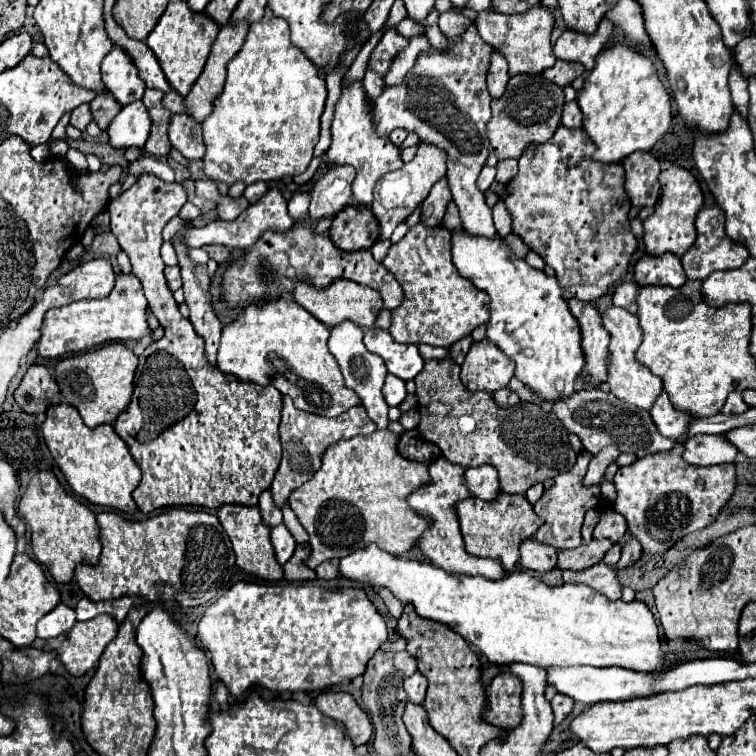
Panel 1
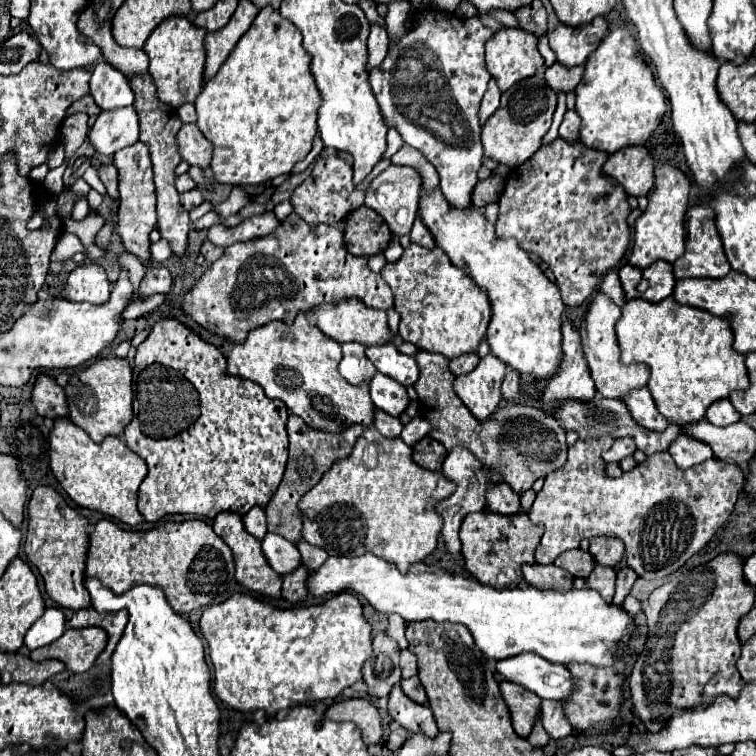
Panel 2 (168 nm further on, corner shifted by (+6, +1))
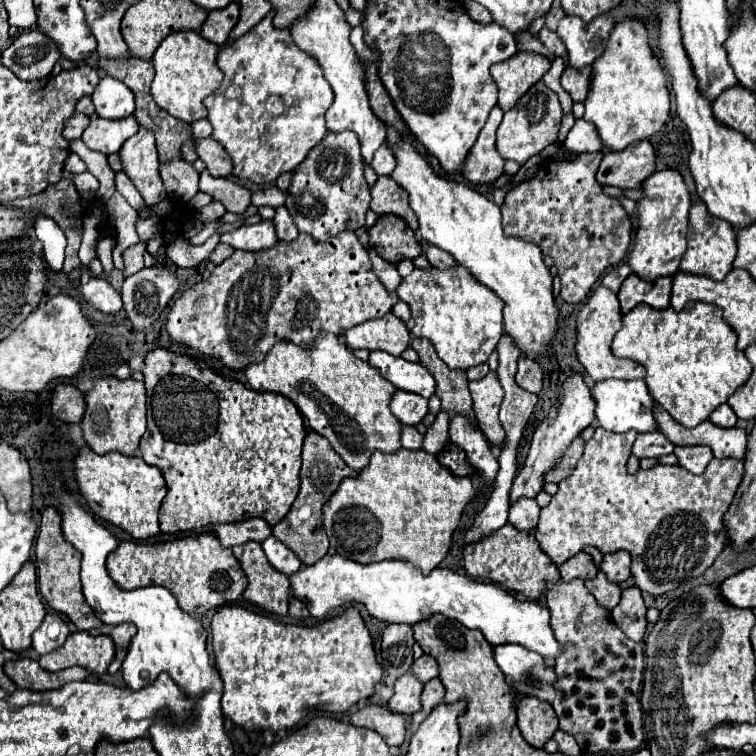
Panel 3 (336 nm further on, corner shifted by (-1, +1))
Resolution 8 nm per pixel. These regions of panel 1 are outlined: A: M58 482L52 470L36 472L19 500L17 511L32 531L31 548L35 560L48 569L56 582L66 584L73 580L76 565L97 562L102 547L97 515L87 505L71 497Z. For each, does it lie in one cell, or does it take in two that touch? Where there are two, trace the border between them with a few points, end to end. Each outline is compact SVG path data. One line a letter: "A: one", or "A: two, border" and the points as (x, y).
A: one

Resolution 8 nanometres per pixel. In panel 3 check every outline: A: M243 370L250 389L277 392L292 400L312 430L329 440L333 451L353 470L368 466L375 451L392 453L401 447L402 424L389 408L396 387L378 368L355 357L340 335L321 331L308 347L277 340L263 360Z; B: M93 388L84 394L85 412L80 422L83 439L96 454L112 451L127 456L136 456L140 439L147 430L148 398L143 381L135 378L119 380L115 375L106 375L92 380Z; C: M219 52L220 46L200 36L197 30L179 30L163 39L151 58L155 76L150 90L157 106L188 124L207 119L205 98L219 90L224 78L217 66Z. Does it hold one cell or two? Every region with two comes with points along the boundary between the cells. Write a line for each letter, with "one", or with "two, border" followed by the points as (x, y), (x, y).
A: one
B: one
C: one

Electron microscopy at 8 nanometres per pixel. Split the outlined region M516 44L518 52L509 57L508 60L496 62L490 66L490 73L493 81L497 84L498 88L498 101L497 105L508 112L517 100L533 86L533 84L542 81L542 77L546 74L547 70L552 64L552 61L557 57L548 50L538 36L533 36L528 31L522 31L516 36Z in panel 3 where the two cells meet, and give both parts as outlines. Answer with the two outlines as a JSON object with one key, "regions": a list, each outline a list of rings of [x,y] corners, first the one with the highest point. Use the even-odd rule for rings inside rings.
{"regions":[[[[522,31],[519,33],[515,40],[515,45],[517,45],[518,51],[531,51],[539,53],[544,55],[546,58],[549,58],[551,62],[557,57],[551,53],[550,50],[548,50],[548,48],[545,47],[543,43],[541,43],[541,41],[539,41],[538,36],[533,36],[533,34],[528,31]]],[[[518,51],[508,60],[490,66],[498,88],[497,105],[508,112],[533,84],[542,81],[551,64],[551,60],[542,54]]]]}

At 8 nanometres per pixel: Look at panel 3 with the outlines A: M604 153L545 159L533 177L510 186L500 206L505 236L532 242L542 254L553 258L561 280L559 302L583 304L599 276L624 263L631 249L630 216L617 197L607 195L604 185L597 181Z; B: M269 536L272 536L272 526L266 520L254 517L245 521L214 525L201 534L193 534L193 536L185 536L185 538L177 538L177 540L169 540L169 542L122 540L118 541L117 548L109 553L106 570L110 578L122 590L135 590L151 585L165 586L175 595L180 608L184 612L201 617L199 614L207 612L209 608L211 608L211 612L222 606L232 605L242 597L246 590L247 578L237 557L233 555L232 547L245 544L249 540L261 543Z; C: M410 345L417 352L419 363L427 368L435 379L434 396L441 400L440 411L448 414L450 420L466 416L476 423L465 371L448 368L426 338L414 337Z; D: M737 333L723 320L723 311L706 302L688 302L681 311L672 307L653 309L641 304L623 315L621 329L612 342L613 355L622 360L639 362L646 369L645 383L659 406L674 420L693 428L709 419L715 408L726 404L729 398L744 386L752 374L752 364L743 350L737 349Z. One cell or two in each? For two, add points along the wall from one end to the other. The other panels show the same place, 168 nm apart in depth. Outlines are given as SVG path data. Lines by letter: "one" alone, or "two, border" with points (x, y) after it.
A: one
B: two, border (208, 529), (216, 535), (222, 544), (231, 547)
C: one
D: one

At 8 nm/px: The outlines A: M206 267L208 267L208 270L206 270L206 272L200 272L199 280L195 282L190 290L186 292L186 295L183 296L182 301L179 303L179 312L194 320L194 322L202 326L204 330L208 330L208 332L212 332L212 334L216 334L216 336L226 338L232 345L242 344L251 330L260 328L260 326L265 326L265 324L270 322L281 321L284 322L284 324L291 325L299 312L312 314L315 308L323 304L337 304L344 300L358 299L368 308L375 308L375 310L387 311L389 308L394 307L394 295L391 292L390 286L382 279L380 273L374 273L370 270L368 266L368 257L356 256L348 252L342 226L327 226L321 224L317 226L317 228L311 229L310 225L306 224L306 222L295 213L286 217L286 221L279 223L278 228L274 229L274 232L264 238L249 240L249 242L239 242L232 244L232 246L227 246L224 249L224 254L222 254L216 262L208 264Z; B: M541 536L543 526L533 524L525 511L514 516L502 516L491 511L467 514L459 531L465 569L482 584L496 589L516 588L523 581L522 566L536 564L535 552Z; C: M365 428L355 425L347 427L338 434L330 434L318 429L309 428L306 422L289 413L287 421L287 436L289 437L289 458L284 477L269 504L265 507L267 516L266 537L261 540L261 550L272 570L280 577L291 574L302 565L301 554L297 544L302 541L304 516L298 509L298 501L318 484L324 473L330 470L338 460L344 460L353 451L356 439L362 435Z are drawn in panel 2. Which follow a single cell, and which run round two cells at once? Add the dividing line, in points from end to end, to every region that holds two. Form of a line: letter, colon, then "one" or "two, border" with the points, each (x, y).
A: one
B: one
C: two, border (267, 533), (272, 532), (280, 535), (296, 545)

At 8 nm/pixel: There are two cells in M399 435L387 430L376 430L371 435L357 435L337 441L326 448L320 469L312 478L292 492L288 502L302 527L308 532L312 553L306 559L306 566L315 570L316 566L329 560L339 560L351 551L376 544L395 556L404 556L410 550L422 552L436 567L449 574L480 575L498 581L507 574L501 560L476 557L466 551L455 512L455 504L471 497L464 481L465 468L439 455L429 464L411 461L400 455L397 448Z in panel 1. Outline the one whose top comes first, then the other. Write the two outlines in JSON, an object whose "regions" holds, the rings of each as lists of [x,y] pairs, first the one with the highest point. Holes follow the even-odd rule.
{"regions":[[[[376,430],[373,431],[371,435],[357,435],[349,439],[337,441],[336,444],[330,445],[330,447],[326,448],[326,451],[324,451],[320,469],[314,473],[309,481],[306,481],[306,483],[303,483],[300,488],[295,489],[295,491],[292,492],[288,500],[290,505],[289,507],[291,507],[292,511],[296,514],[298,521],[300,521],[300,524],[302,524],[302,527],[304,527],[310,537],[309,542],[312,548],[312,553],[309,554],[308,559],[306,559],[305,562],[309,569],[315,570],[316,566],[320,565],[320,563],[329,560],[338,561],[339,559],[346,557],[346,555],[349,555],[351,551],[368,547],[368,545],[371,544],[376,544],[380,547],[380,549],[383,549],[383,551],[391,553],[395,556],[404,556],[410,550],[415,549],[416,541],[422,533],[424,533],[424,530],[427,529],[429,523],[420,517],[420,515],[415,513],[415,511],[408,505],[408,502],[406,502],[406,498],[408,498],[410,493],[416,491],[418,487],[428,483],[430,481],[430,474],[428,464],[421,464],[421,462],[411,461],[400,455],[397,448],[398,440],[399,435],[395,435],[387,430]]],[[[440,454],[437,460],[433,460],[428,464],[428,470],[430,481],[418,487],[406,498],[406,502],[415,513],[429,523],[427,529],[416,541],[416,551],[422,552],[422,555],[428,559],[431,565],[440,567],[449,574],[480,575],[495,581],[504,578],[507,571],[502,567],[501,560],[476,557],[476,555],[466,551],[460,524],[454,509],[456,503],[464,498],[471,497],[464,481],[465,468],[455,465]]]]}

